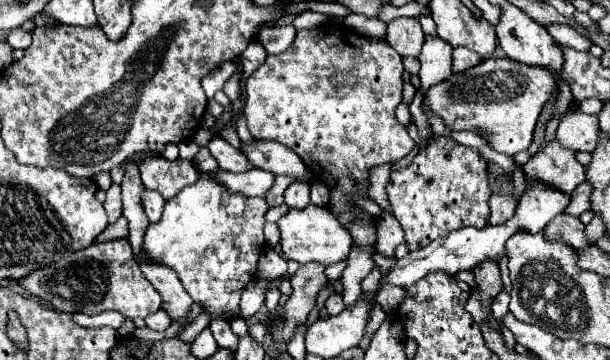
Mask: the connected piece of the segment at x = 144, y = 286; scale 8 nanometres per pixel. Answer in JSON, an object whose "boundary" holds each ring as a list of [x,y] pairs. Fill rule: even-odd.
{"boundary":[[[127,239],[95,243],[23,277],[19,283],[29,295],[41,297],[53,309],[67,313],[97,315],[105,309],[113,309],[131,319],[145,319],[161,307],[159,291],[155,291],[155,287],[141,273]]]}

